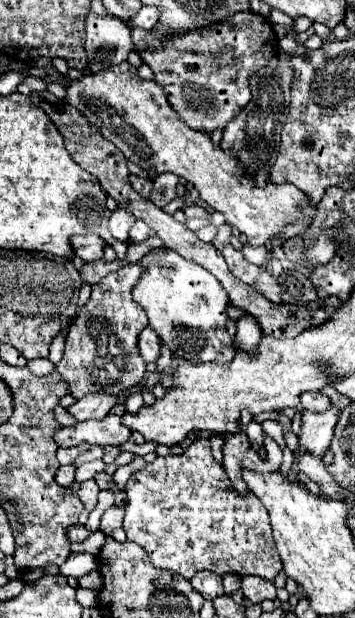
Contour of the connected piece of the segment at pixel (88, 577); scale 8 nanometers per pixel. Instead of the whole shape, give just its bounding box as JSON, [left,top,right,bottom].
[78,571,102,591]

